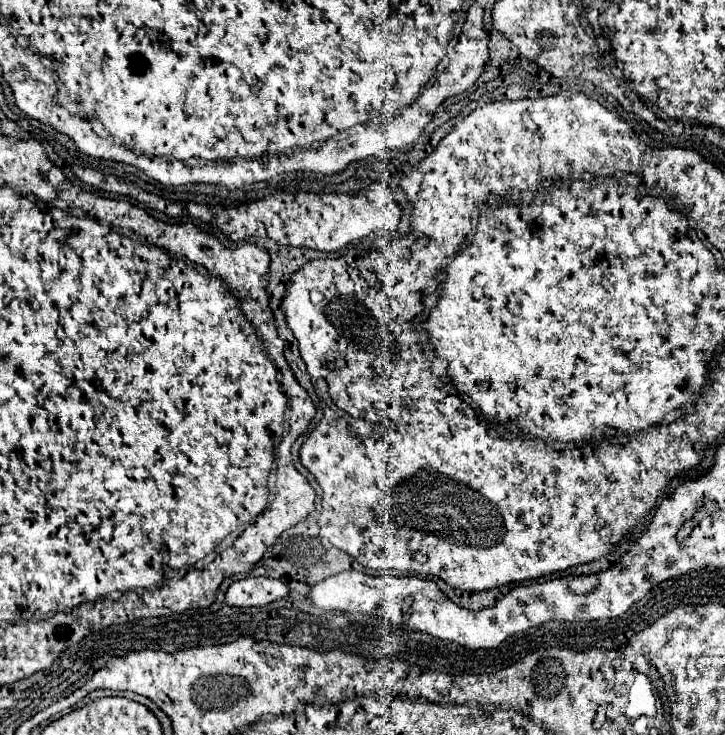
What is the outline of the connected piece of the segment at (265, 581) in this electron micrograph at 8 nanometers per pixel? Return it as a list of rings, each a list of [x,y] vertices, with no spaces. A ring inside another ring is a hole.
[[[243,578],[229,586],[225,594],[225,602],[229,606],[263,606],[273,600],[285,598],[289,594],[289,586],[275,578]]]

